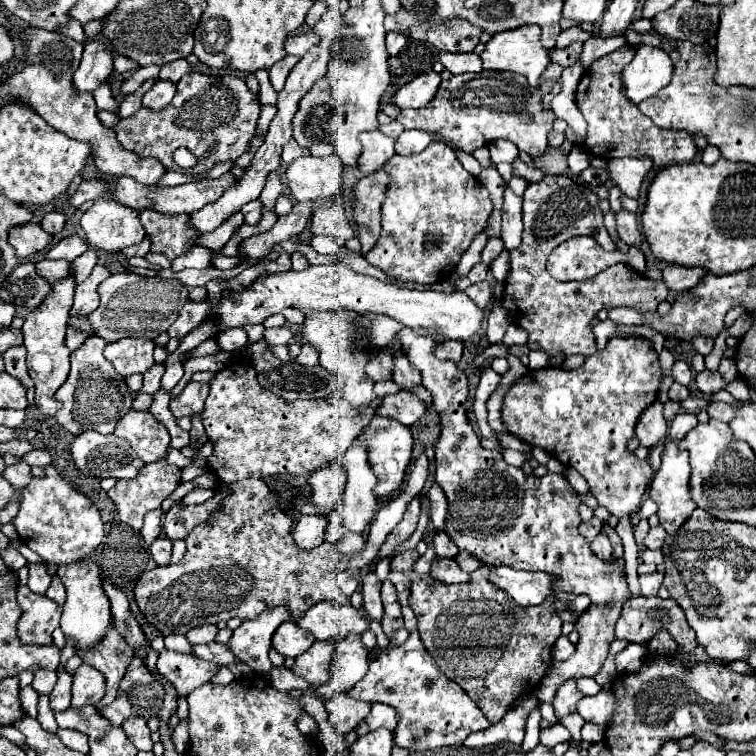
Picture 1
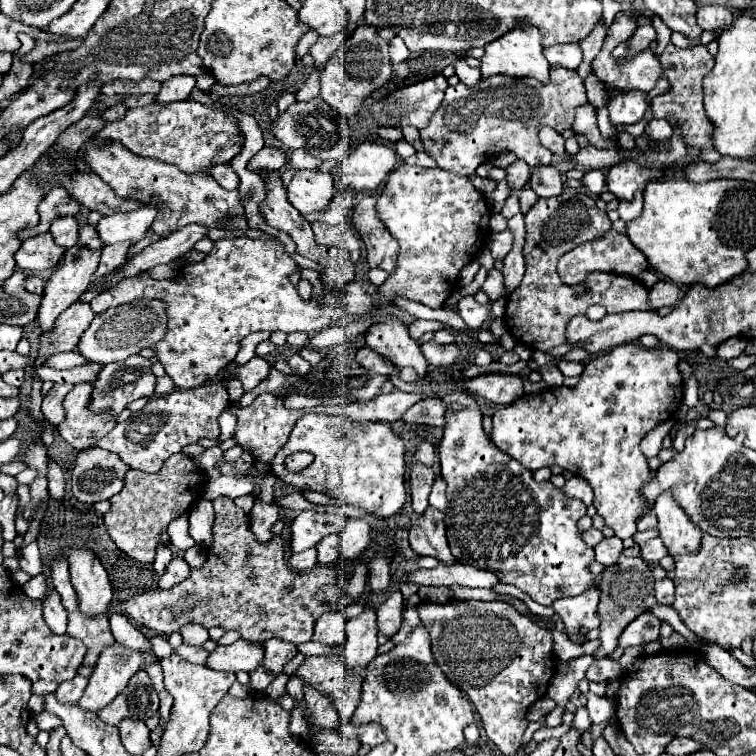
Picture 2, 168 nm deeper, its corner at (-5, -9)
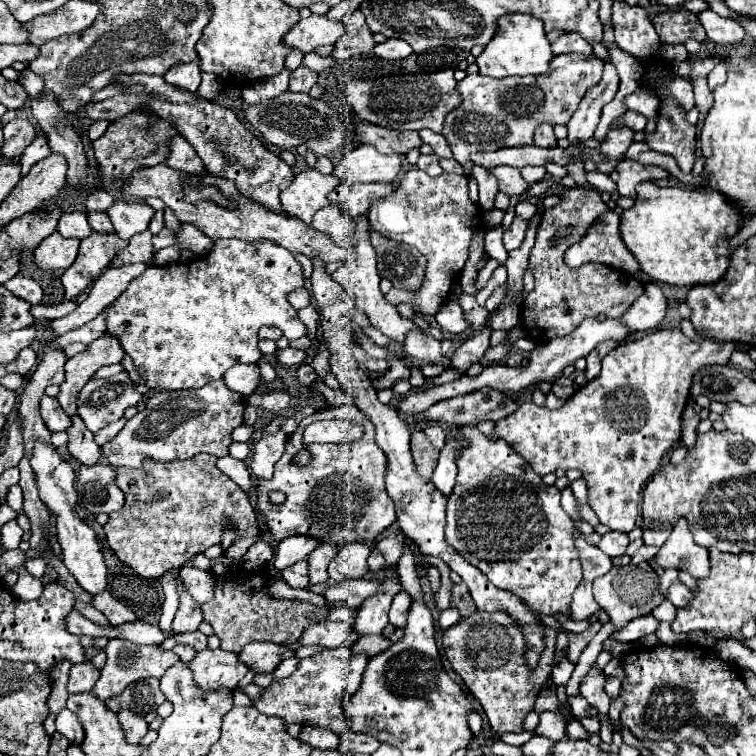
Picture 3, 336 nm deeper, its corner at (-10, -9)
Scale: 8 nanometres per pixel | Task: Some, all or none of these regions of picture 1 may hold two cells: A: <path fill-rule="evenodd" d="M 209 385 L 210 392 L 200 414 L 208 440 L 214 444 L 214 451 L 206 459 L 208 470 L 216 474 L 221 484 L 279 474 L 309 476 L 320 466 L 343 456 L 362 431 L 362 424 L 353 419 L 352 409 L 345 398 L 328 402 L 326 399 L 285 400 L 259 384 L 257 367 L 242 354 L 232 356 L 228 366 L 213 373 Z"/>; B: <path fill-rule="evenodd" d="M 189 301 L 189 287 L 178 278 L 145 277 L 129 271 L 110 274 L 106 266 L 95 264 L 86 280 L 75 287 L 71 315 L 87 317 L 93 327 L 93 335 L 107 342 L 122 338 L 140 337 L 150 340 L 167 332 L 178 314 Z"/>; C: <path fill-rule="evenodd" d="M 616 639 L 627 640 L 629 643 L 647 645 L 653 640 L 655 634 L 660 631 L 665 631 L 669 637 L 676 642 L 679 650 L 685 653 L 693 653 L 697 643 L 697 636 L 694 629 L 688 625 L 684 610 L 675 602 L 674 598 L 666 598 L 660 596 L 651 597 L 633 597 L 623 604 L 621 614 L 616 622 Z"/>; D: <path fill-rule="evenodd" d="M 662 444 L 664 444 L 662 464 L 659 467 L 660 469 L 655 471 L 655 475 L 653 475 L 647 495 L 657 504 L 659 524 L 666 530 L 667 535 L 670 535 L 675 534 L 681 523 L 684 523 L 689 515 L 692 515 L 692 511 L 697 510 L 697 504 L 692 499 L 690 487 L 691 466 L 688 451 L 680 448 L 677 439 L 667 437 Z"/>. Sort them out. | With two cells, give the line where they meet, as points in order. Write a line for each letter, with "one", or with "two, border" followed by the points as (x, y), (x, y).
A: one
B: two, border (111, 275), (98, 287), (99, 303), (86, 316)
C: one
D: one

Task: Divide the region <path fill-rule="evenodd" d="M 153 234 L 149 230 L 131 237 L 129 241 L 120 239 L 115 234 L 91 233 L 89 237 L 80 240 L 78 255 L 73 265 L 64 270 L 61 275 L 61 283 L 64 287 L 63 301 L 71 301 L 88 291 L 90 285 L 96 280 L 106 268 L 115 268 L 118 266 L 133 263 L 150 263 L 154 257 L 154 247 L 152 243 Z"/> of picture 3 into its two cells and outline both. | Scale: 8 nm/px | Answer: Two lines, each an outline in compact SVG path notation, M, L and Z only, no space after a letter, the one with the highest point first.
M149 230L131 237L127 241L128 245L122 248L114 258L112 258L109 268L133 264L133 263L150 263L154 257L154 247L152 243L153 234Z
M91 233L89 237L81 239L76 261L61 275L63 301L71 301L88 291L96 278L109 268L112 258L127 245L115 234Z

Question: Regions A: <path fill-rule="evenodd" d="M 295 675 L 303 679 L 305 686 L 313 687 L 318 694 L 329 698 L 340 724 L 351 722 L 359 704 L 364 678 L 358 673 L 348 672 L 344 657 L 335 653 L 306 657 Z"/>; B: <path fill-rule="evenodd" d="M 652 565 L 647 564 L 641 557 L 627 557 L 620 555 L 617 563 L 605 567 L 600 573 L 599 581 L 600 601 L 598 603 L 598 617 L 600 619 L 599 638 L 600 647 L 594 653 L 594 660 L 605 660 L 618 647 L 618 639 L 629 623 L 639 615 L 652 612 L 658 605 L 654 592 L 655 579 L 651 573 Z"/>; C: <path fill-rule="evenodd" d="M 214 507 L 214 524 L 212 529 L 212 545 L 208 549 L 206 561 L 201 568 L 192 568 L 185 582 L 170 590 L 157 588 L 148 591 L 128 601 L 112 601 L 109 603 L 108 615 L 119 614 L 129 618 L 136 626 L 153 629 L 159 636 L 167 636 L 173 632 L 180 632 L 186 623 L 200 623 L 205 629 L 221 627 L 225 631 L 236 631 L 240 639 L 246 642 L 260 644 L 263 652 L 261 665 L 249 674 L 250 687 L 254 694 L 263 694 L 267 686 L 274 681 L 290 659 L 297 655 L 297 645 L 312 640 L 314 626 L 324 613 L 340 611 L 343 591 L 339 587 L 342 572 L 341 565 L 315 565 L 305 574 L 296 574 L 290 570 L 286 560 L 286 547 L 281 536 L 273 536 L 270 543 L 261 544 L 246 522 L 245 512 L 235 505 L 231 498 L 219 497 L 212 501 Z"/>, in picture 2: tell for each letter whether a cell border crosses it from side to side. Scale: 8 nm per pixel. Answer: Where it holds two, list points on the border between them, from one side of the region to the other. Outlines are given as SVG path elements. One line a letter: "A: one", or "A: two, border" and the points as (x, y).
A: one
B: one
C: two, border (259, 643), (267, 638), (274, 637), (296, 645)

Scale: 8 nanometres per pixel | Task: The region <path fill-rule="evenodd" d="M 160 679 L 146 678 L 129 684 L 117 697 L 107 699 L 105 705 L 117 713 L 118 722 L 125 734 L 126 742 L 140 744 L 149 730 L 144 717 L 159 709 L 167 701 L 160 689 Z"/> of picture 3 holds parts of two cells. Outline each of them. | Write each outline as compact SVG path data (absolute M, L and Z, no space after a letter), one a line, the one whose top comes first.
M146 678L129 684L117 697L107 699L105 705L110 711L117 713L129 709L136 715L145 717L150 711L159 709L167 701L160 689L160 679Z
M122 709L117 711L118 722L125 734L126 742L133 745L140 744L142 737L144 737L149 730L149 723L146 723L144 717L136 715L129 711L129 709Z

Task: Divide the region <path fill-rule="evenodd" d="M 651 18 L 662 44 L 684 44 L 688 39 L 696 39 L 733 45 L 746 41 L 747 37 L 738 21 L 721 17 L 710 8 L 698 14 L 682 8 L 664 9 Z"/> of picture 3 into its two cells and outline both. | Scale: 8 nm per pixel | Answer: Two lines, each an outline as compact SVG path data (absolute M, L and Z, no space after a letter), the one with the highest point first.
M680 9L656 13L652 24L656 28L662 44L684 44L688 39L707 41L707 35L698 20L697 14Z
M710 8L699 12L697 17L706 32L707 41L712 44L733 45L746 41L742 25L734 19L721 17Z

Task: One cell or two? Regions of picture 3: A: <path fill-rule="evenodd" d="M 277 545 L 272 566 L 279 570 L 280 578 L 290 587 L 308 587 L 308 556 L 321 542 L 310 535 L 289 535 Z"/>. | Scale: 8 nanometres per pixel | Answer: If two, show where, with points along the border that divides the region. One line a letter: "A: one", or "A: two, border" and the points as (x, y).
A: two, border (307, 558), (298, 560), (280, 572)

